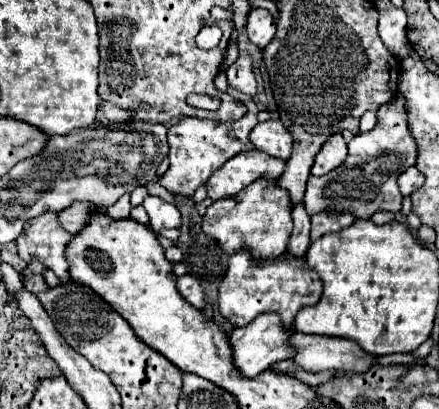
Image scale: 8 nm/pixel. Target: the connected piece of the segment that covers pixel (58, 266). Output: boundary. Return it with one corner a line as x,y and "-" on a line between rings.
55,212
41,214
39,218
33,218
23,234
17,238
19,256
25,262
37,258
59,278
67,278
69,264
65,258
65,248
71,238
73,236
59,226

